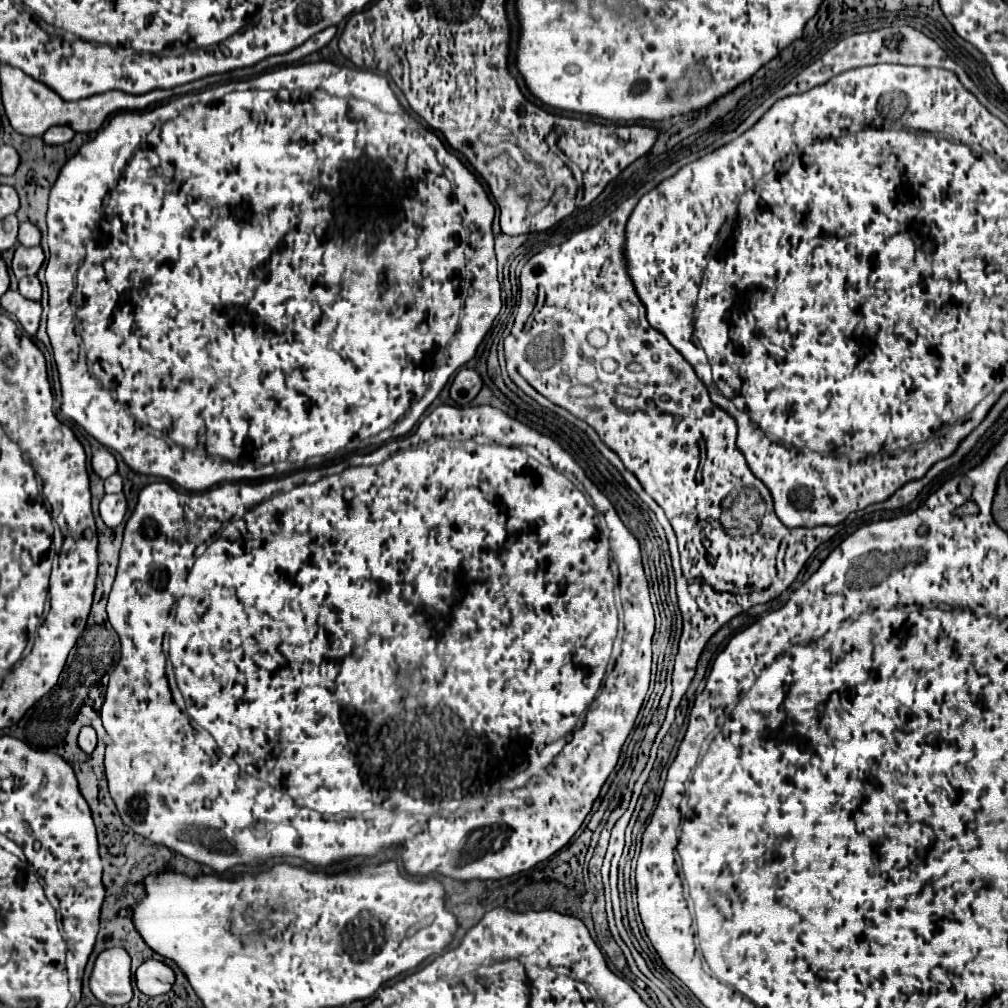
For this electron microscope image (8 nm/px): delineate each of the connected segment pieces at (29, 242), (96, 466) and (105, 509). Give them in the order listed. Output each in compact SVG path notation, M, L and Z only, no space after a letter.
M23 222L19 226L19 244L23 246L39 246L41 244L41 232L35 224Z
M97 450L93 452L93 458L91 458L91 468L95 470L95 474L99 474L103 480L109 478L111 474L117 472L117 462L115 462L115 456L109 452L109 450Z
M107 494L101 500L101 518L109 528L115 528L123 522L127 512L127 500L123 494Z

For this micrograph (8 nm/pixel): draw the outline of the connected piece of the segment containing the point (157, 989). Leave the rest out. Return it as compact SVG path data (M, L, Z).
M149 958L137 968L135 982L143 994L159 996L171 990L175 984L175 972L163 960Z

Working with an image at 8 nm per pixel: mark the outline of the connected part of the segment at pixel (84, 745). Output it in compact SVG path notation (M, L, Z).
M83 726L79 732L79 746L83 752L93 752L97 746L97 732L93 726Z

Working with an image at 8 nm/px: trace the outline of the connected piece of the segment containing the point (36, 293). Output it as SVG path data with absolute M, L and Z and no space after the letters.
M27 276L19 280L19 292L29 300L41 300L41 282L37 276Z

